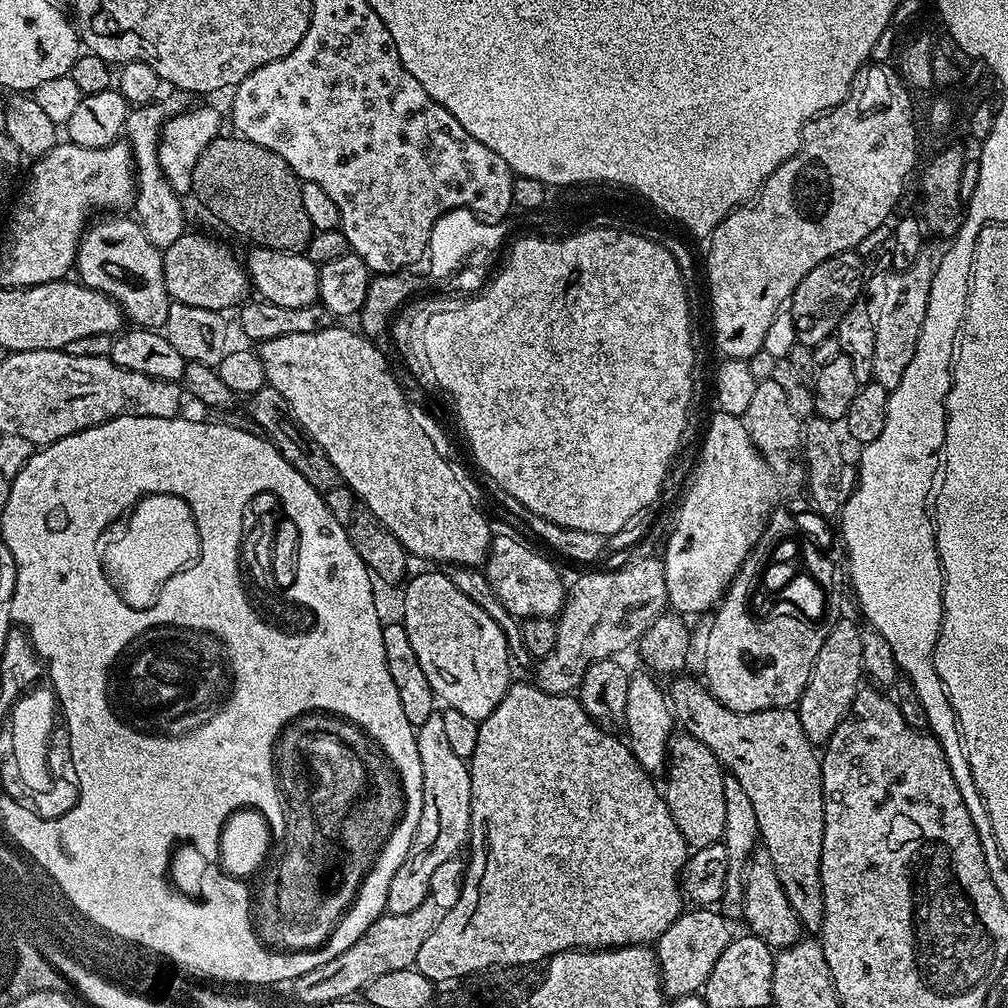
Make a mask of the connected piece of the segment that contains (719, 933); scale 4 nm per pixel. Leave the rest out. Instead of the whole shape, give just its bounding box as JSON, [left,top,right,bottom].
[654,906,734,998]

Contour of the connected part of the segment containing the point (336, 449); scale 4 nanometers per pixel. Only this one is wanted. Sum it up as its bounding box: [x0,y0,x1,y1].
[258,326,494,565]

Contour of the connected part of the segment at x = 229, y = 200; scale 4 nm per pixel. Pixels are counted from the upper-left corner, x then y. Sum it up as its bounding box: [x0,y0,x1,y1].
[191,134,314,252]

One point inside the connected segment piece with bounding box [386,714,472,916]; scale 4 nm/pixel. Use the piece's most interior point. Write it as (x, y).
(446, 823)

